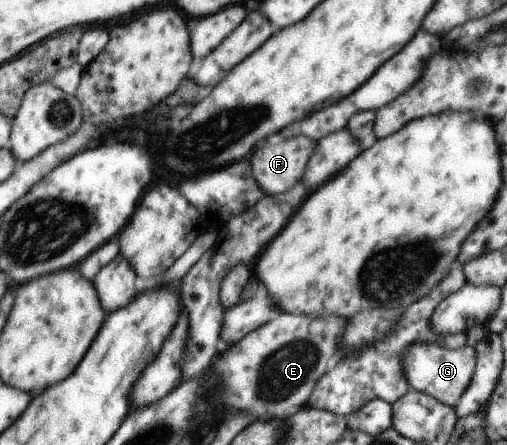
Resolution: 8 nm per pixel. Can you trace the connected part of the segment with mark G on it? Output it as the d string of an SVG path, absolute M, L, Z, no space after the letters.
M412 343L404 355L401 365L405 377L412 389L433 396L437 401L454 407L457 400L471 383L476 366L476 351L474 347L464 345L459 349L449 349L434 343Z

